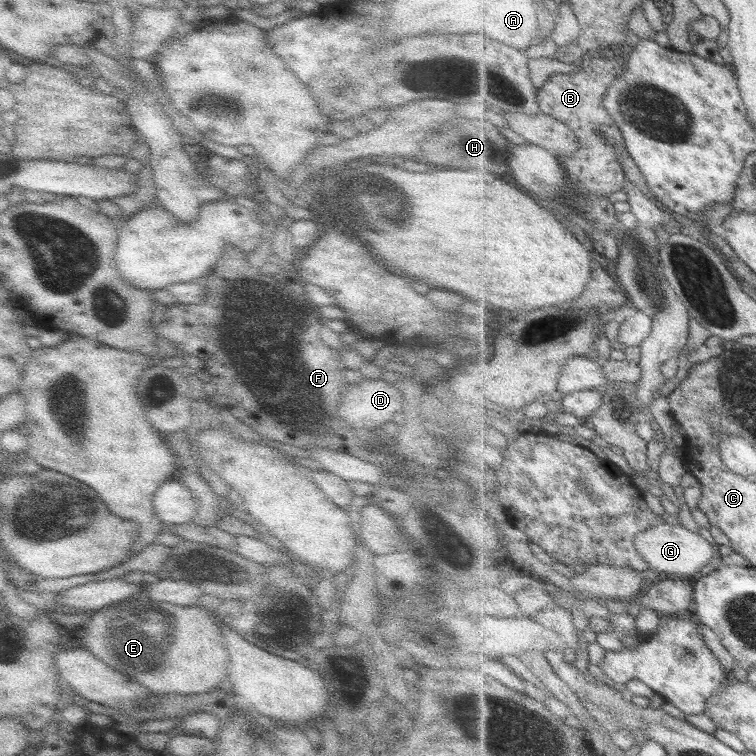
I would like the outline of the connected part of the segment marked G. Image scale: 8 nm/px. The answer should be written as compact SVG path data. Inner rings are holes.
M662 524L654 526L636 536L636 548L640 556L644 556L651 566L650 569L658 572L676 574L685 579L699 577L704 566L712 564L716 558L716 548L701 534L696 534L682 524Z

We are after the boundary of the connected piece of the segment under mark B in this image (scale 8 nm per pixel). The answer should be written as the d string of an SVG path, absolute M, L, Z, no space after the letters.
M586 57L578 61L582 70L576 74L556 75L546 86L539 89L540 108L542 113L553 116L571 126L579 136L579 151L572 160L563 161L569 168L572 188L578 189L587 197L608 197L628 186L628 174L624 168L619 152L627 150L627 142L616 119L606 108L603 100L618 77L627 70L622 60L616 57Z

